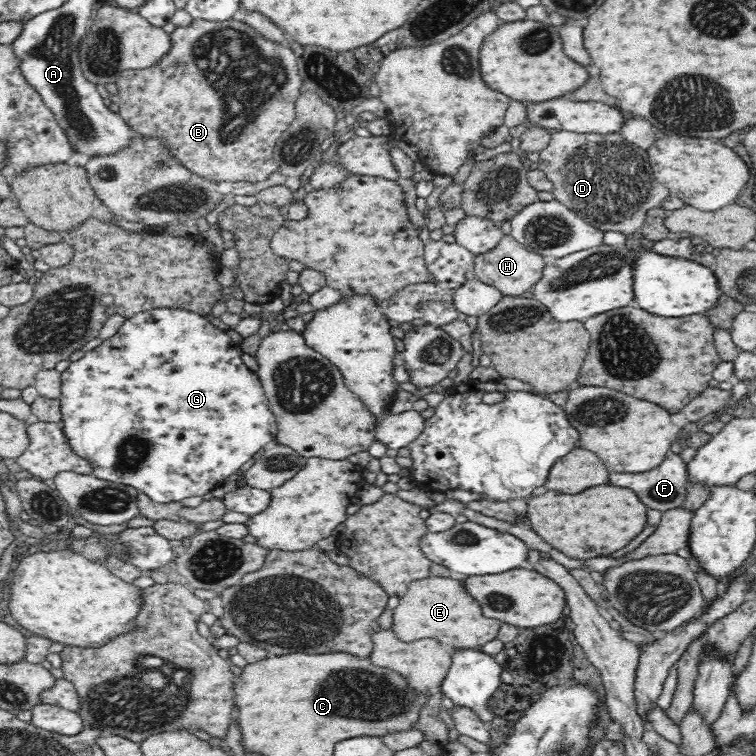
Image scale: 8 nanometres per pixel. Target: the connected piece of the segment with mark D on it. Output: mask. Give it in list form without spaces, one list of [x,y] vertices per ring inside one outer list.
[[[557,131],[551,136],[549,145],[539,154],[541,161],[538,167],[552,183],[553,198],[603,233],[612,230],[626,237],[633,234],[641,228],[646,212],[660,207],[662,200],[670,195],[669,190],[654,178],[647,150],[625,139],[620,132],[601,135]]]

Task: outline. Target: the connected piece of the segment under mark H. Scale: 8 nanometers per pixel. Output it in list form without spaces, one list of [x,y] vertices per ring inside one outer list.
[[[503,235],[502,240],[488,252],[475,255],[475,280],[494,287],[502,295],[516,297],[530,291],[543,276],[547,260],[529,247],[520,244],[511,235]]]

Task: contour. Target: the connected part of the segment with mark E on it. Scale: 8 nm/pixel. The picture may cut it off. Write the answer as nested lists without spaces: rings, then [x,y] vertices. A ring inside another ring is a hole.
[[[430,574],[409,584],[406,594],[393,610],[390,629],[403,643],[431,638],[452,647],[453,652],[460,649],[480,651],[484,644],[497,638],[502,623],[482,615],[480,603],[462,589],[460,577],[444,578]]]

